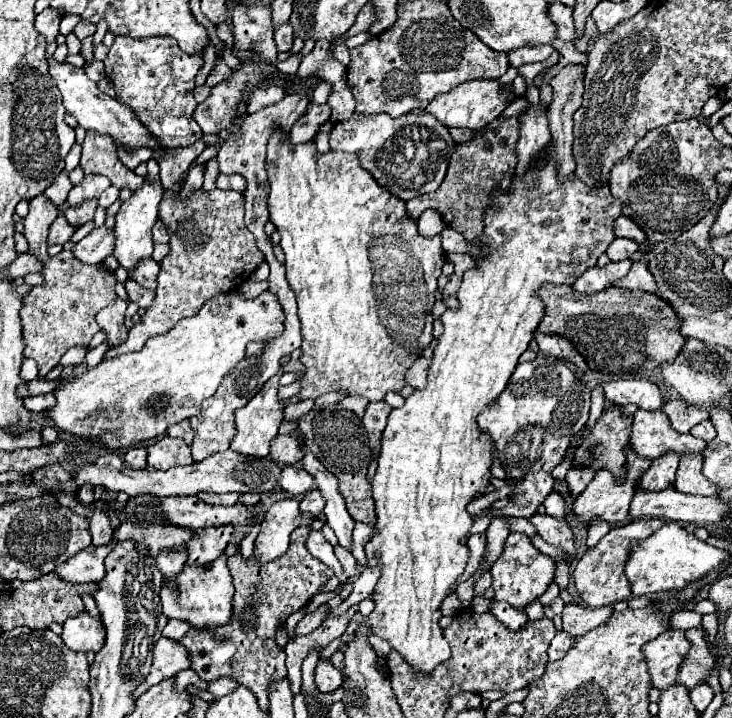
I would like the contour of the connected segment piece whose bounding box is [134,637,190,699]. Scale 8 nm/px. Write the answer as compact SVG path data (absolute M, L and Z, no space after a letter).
M160 637L158 643L154 645L150 673L144 679L144 683L138 689L134 689L134 699L138 699L138 695L142 695L142 691L148 691L154 683L160 683L162 679L170 679L178 671L184 671L188 667L190 667L190 659L188 659L186 647L182 647L180 643L176 643L172 639Z

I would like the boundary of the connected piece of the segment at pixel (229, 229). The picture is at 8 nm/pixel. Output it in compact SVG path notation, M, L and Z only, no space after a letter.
M200 139L194 145L178 147L178 149L164 149L158 155L150 149L138 149L138 151L122 151L118 149L118 159L128 167L136 169L142 161L154 159L160 165L160 177L164 183L164 189L170 189L170 195L166 195L160 203L160 219L170 231L170 251L160 261L160 273L158 273L158 287L156 287L156 299L142 315L140 323L136 323L130 331L126 341L118 343L118 347L110 347L104 353L104 359L118 357L122 353L140 351L144 343L154 335L168 333L180 319L198 315L202 305L212 299L218 293L234 291L238 289L252 273L254 269L264 261L264 253L256 247L254 235L244 225L244 197L234 191L196 191L188 199L178 199L184 179L188 175L188 167L192 165L192 159L196 159L206 149L206 143Z

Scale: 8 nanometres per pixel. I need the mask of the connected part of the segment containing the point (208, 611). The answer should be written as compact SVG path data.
M222 553L210 567L194 567L186 563L184 569L176 575L174 583L178 585L178 597L174 595L174 591L170 591L170 587L166 587L166 579L160 589L162 613L168 619L180 619L198 629L214 629L230 621L234 585L232 585L232 575L226 567L226 553Z

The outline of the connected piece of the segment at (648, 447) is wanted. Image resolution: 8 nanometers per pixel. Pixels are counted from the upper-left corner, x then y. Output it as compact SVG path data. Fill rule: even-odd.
M636 411L630 443L638 455L644 457L660 457L666 451L674 451L676 455L698 453L702 455L706 443L690 433L678 433L666 423L662 411Z

